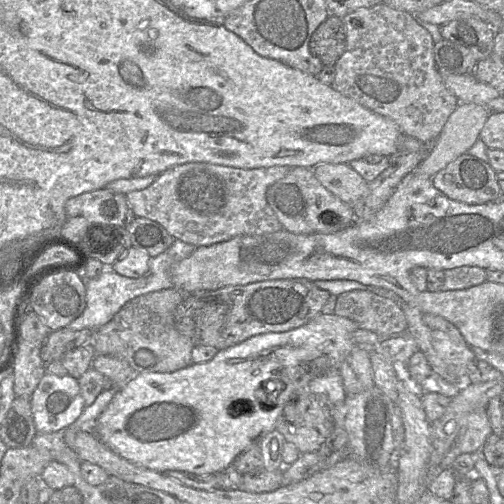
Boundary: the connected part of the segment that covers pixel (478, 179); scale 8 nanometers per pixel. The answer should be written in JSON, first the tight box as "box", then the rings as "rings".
{"box":[432,153,501,205],"rings":[[[463,153],[432,177],[435,188],[454,201],[478,205],[496,201],[501,190],[489,163]]]}

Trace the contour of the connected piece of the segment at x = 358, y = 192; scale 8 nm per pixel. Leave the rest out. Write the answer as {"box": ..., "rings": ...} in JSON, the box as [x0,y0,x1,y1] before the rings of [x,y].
{"box":[312,163,368,206],"rings":[[[322,163],[312,169],[316,179],[341,201],[353,206],[368,188],[365,181],[348,163]]]}

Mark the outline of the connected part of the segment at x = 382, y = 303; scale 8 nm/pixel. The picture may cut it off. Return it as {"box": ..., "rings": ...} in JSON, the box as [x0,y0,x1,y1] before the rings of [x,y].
{"box":[333,290,408,338],"rings":[[[367,290],[337,295],[333,314],[356,322],[359,328],[380,338],[402,334],[408,328],[406,315],[399,304]]]}

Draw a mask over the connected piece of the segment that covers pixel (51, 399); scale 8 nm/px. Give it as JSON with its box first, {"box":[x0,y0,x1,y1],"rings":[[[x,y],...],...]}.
{"box":[30,373,85,433],"rings":[[[46,373],[33,392],[30,401],[34,425],[39,433],[64,431],[74,424],[85,408],[78,380],[69,374],[58,377],[54,374]]]}

